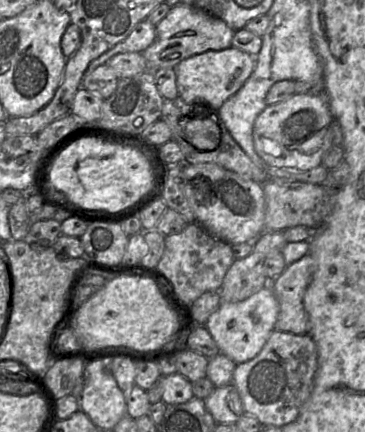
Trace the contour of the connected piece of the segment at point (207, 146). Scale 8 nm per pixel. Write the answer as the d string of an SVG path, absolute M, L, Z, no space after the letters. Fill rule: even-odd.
M210 118L181 119L184 138L201 151L212 151L220 143L220 127Z

